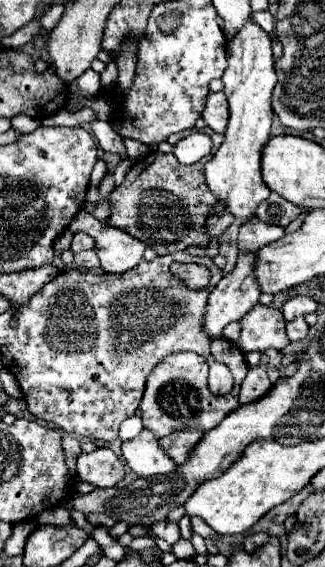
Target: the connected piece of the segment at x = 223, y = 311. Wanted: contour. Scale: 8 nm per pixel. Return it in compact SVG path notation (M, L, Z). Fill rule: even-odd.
M241 254L237 258L235 270L221 278L221 282L211 290L209 300L207 300L207 310L203 316L203 332L209 338L219 338L223 336L223 330L229 322L241 320L253 306L259 304L259 284L255 284L255 276L251 276L251 260L255 260L255 254Z

